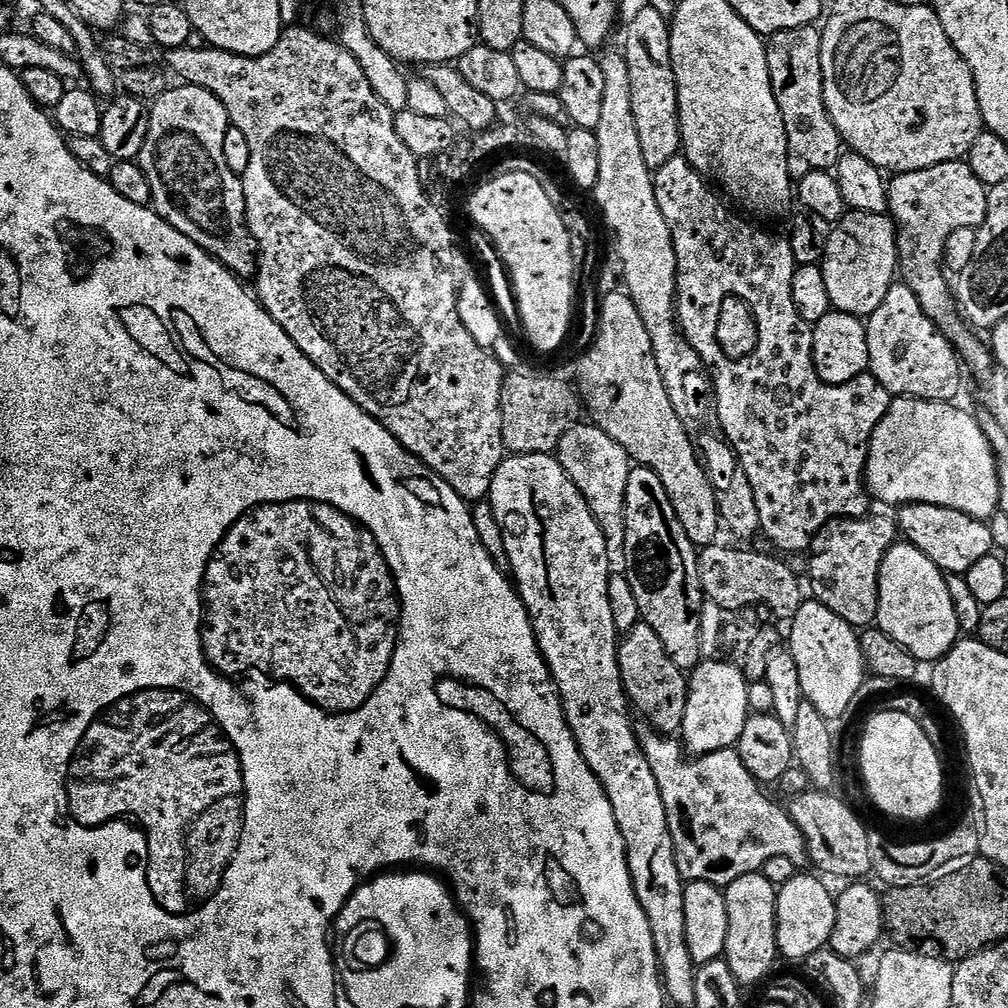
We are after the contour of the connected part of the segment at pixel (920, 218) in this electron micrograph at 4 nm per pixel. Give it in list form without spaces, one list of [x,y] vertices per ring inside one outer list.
[[[951,160],[926,170],[902,172],[893,177],[887,181],[888,212],[896,225],[898,268],[903,283],[914,290],[922,310],[951,342],[961,361],[967,367],[969,364],[978,375],[987,377],[994,368],[994,353],[985,341],[983,344],[975,336],[977,333],[954,303],[954,288],[950,280],[948,284],[950,276],[944,263],[944,251],[950,234],[954,234],[956,228],[979,229],[984,223],[988,213],[988,188],[964,160]]]

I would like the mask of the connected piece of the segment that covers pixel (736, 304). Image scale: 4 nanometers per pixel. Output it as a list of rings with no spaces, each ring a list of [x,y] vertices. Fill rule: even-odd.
[[[684,155],[670,158],[670,162],[659,165],[655,169],[656,197],[658,206],[662,210],[662,218],[666,218],[666,226],[672,230],[672,241],[676,251],[678,262],[678,274],[676,275],[676,311],[681,329],[691,344],[713,369],[720,368],[721,376],[714,380],[716,403],[714,410],[720,416],[720,431],[725,440],[731,444],[740,460],[740,465],[746,470],[746,478],[750,478],[750,486],[754,490],[754,502],[758,502],[758,518],[760,519],[761,533],[765,533],[772,539],[773,544],[784,552],[807,553],[812,546],[812,539],[832,520],[841,518],[855,518],[869,515],[868,500],[870,493],[866,487],[866,473],[868,470],[868,444],[872,440],[874,430],[878,422],[882,422],[891,413],[892,393],[878,382],[876,377],[865,374],[854,378],[845,384],[827,384],[818,378],[816,367],[812,361],[812,329],[813,325],[806,323],[802,314],[798,314],[798,306],[794,306],[794,274],[797,270],[797,262],[794,258],[794,250],[790,250],[790,242],[783,235],[775,236],[748,220],[739,216],[739,211],[731,212],[724,205],[725,197],[705,177],[701,176],[692,167]]]

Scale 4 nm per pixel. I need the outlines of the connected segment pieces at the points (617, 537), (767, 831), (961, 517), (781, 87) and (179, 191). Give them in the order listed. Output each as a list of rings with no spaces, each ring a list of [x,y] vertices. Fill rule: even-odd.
[[[581,422],[562,434],[562,442],[557,446],[555,455],[574,486],[578,486],[586,506],[590,506],[590,514],[594,514],[598,526],[604,531],[604,537],[610,542],[623,541],[626,482],[634,467],[628,451],[595,424]]]
[[[736,748],[697,756],[691,762],[693,764],[672,764],[665,772],[659,773],[670,838],[674,842],[680,876],[685,882],[697,880],[726,886],[734,882],[734,878],[763,870],[770,858],[779,856],[790,858],[797,866],[809,863],[810,845],[804,841],[802,830],[781,805],[779,808],[764,793],[767,791],[759,780],[752,777],[750,770],[746,770],[746,762],[742,762]]]
[[[905,504],[899,509],[898,532],[945,574],[963,574],[982,558],[993,555],[992,529],[985,521],[933,504]]]
[[[809,26],[782,30],[766,40],[770,78],[782,110],[782,122],[786,126],[788,169],[796,182],[814,170],[826,172],[835,169],[842,155],[842,141],[834,122],[828,117],[824,101],[820,33],[819,27]]]
[[[181,83],[179,87],[169,87],[151,105],[149,136],[138,159],[146,178],[150,178],[151,207],[167,227],[178,230],[197,249],[209,252],[231,275],[255,277],[260,266],[260,247],[248,225],[244,181],[237,172],[230,170],[224,153],[230,127],[228,111],[213,92],[202,86]]]

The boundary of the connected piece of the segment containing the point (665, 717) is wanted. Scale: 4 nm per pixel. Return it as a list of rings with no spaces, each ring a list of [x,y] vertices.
[[[638,623],[619,641],[620,676],[624,680],[624,691],[633,709],[641,708],[644,716],[660,734],[679,733],[682,718],[686,714],[689,677],[685,669],[674,666],[662,638],[646,623]]]

